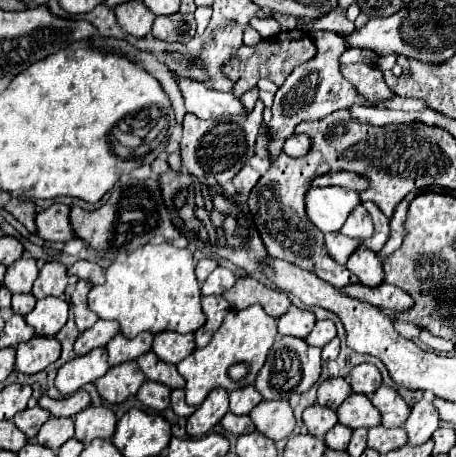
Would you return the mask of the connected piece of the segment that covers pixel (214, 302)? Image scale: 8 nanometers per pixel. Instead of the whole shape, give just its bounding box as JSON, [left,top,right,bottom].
[194,295,230,347]

